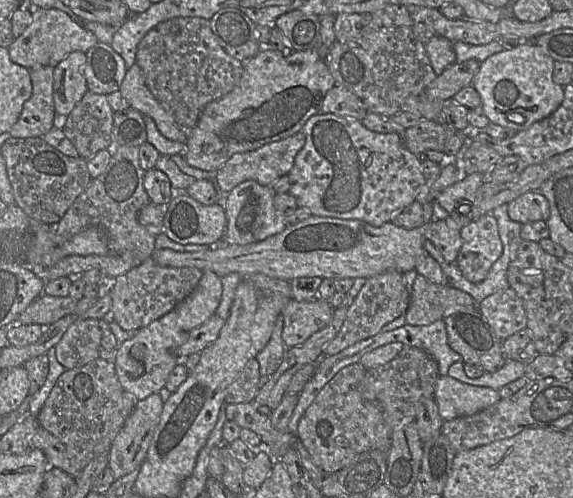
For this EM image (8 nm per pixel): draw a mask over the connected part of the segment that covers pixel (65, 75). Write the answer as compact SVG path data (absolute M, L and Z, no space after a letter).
M74 51L54 67L53 101L56 115L64 119L88 92L83 71L86 54Z

